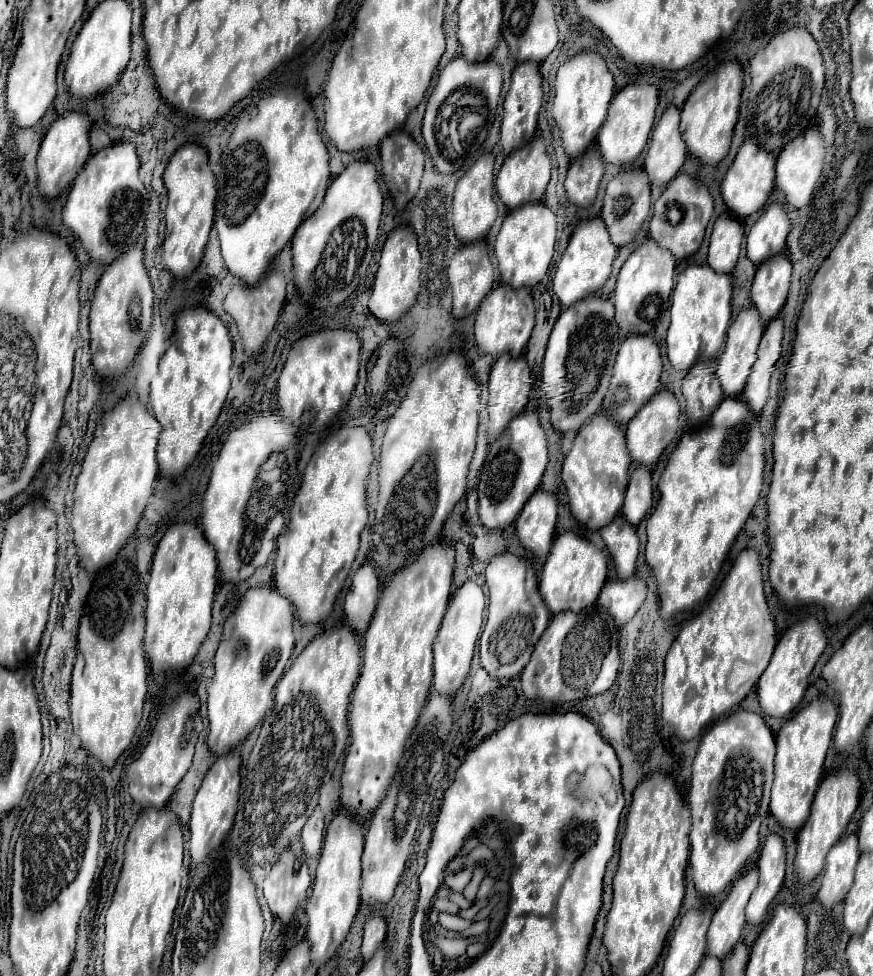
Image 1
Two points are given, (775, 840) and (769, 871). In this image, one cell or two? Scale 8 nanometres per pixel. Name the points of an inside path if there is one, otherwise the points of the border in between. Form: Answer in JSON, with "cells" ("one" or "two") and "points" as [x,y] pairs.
{"cells":"one","points":[[768,870]]}

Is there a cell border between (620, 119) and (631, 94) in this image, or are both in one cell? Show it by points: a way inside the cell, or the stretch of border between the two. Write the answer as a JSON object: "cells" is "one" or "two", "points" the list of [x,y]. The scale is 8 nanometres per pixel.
{"cells":"one","points":[[622,101]]}

